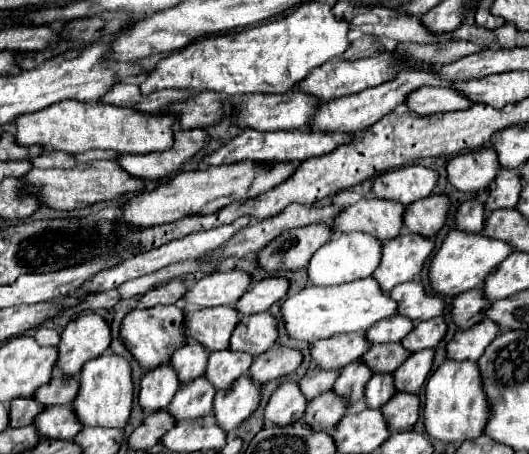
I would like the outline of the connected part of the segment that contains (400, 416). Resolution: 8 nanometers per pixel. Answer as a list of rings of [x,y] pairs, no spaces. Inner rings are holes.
[[[397,392],[395,398],[391,398],[391,402],[383,406],[391,432],[403,432],[403,430],[413,428],[413,424],[419,418],[419,408],[421,408],[421,402],[417,394]]]

